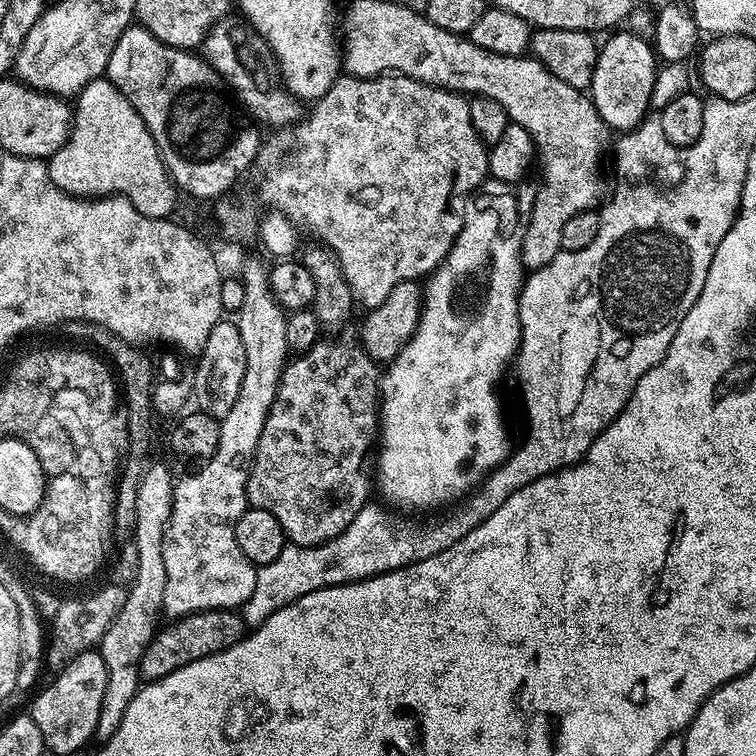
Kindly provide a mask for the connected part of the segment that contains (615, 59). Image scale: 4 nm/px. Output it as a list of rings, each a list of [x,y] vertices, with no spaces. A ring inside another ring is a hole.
[[[617,31],[599,45],[590,95],[598,114],[609,129],[623,134],[637,128],[652,108],[652,91],[658,71],[658,57],[653,45],[632,32]]]

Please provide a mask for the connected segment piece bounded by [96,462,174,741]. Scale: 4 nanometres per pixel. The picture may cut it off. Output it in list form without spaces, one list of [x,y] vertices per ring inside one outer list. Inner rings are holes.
[[[149,463],[139,486],[136,503],[137,552],[139,557],[138,578],[135,591],[126,598],[125,605],[110,622],[98,645],[102,662],[106,662],[106,694],[102,694],[102,710],[98,714],[96,736],[106,741],[118,730],[126,706],[136,697],[142,687],[140,663],[146,646],[156,637],[160,616],[164,612],[164,591],[166,590],[166,562],[162,562],[164,530],[172,513],[172,489],[174,479],[164,464]]]

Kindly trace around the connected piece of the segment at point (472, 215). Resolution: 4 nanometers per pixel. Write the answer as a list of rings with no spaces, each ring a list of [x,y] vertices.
[[[500,190],[504,192],[484,192],[481,191],[479,194],[473,195],[471,199],[467,201],[468,209],[465,207],[463,209],[462,215],[464,221],[460,227],[460,233],[456,236],[456,241],[450,246],[450,250],[446,254],[446,258],[442,263],[434,269],[432,273],[427,277],[426,283],[422,288],[422,307],[420,309],[419,320],[416,323],[416,329],[414,330],[412,336],[406,343],[402,346],[402,350],[398,353],[396,357],[391,360],[387,365],[388,368],[383,369],[382,375],[378,380],[378,441],[380,440],[380,457],[376,460],[376,476],[374,472],[374,484],[380,487],[380,492],[389,500],[392,504],[401,504],[408,512],[428,512],[431,508],[440,508],[443,504],[455,505],[457,501],[461,498],[467,497],[469,493],[473,491],[477,486],[483,485],[489,472],[494,471],[494,469],[503,464],[505,460],[508,459],[510,455],[510,447],[508,448],[508,428],[504,425],[504,412],[500,409],[500,396],[496,393],[496,387],[500,384],[500,379],[504,376],[504,371],[509,371],[510,365],[513,363],[514,357],[520,347],[520,290],[524,287],[524,282],[526,279],[526,269],[524,262],[520,257],[520,247],[522,246],[522,238],[524,237],[524,224],[522,223],[522,208],[520,212],[520,204],[511,196],[511,191]]]

